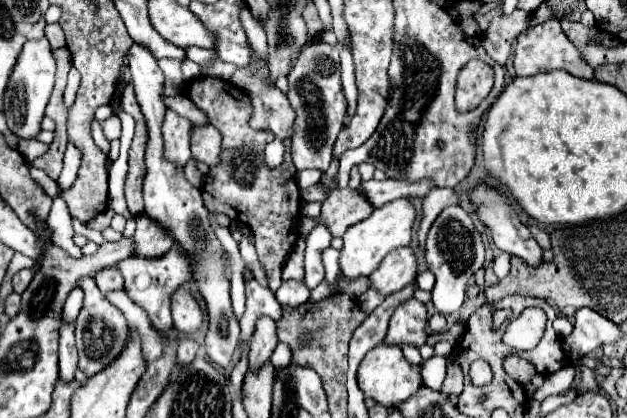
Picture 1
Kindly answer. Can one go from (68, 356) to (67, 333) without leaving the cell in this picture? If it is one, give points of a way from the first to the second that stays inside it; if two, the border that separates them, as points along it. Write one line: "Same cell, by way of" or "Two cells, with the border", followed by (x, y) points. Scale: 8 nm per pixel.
Same cell, by way of (63, 345)

